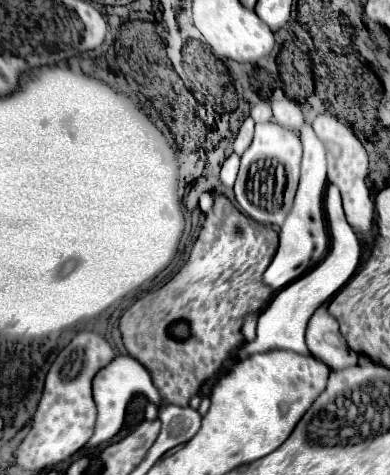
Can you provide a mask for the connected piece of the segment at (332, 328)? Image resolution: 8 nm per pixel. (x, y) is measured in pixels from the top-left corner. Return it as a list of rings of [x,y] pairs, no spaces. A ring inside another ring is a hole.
[[[320,305],[308,321],[306,327],[306,345],[314,357],[322,359],[330,369],[344,369],[356,363],[356,353],[348,349],[338,321],[326,311],[326,305]]]

